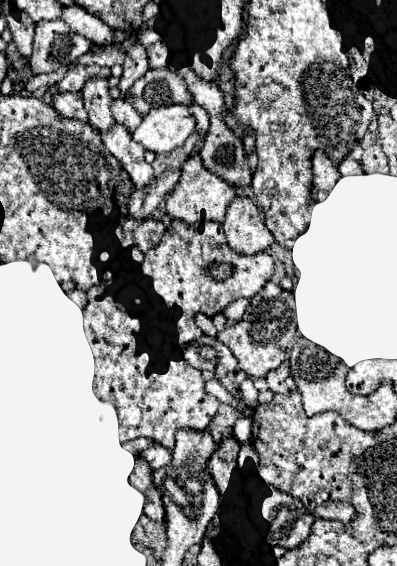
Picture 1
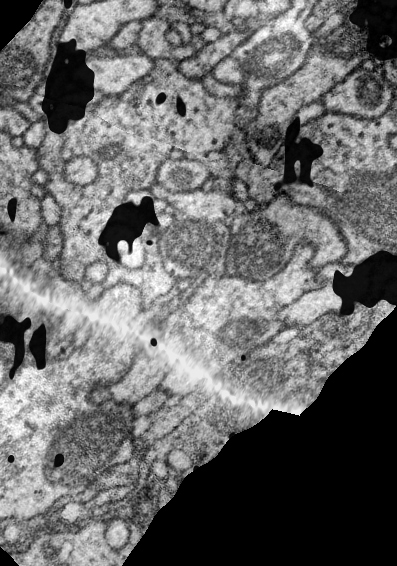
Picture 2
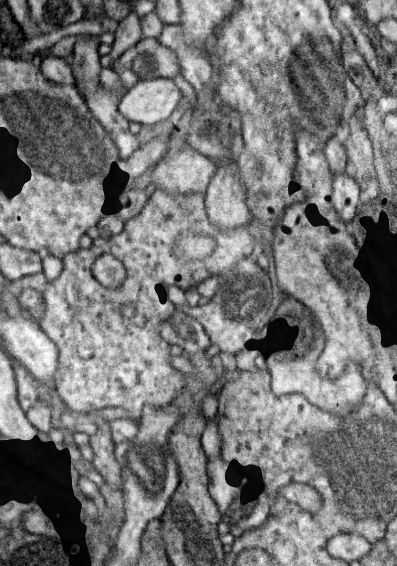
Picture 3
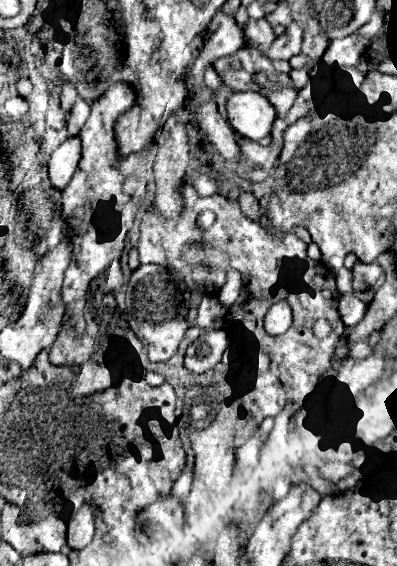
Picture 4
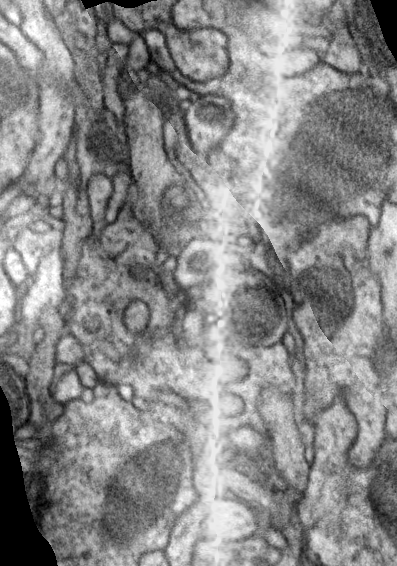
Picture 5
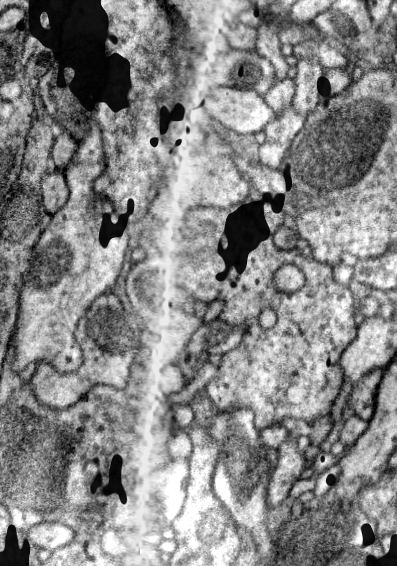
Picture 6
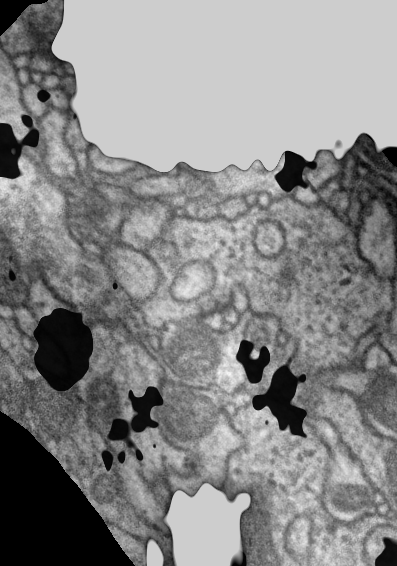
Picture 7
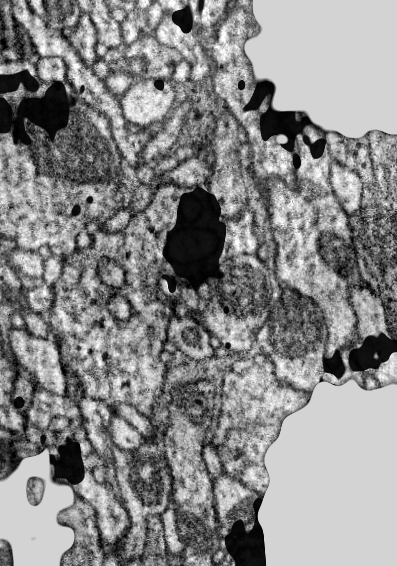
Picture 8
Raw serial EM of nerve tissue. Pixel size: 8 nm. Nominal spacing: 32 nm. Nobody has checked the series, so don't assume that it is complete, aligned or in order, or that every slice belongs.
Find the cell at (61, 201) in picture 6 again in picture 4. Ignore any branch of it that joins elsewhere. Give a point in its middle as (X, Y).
(64, 159)

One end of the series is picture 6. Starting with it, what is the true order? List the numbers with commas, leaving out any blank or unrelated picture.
6, 1, 3, 7, 2, 8, 5, 4

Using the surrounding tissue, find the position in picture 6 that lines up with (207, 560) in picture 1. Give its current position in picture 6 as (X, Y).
(229, 544)

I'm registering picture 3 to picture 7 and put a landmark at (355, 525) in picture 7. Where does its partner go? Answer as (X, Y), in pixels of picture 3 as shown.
(258, 531)

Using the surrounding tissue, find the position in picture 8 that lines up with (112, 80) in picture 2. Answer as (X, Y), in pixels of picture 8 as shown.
(42, 350)

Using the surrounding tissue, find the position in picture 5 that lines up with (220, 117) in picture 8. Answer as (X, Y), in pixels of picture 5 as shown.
(294, 481)

